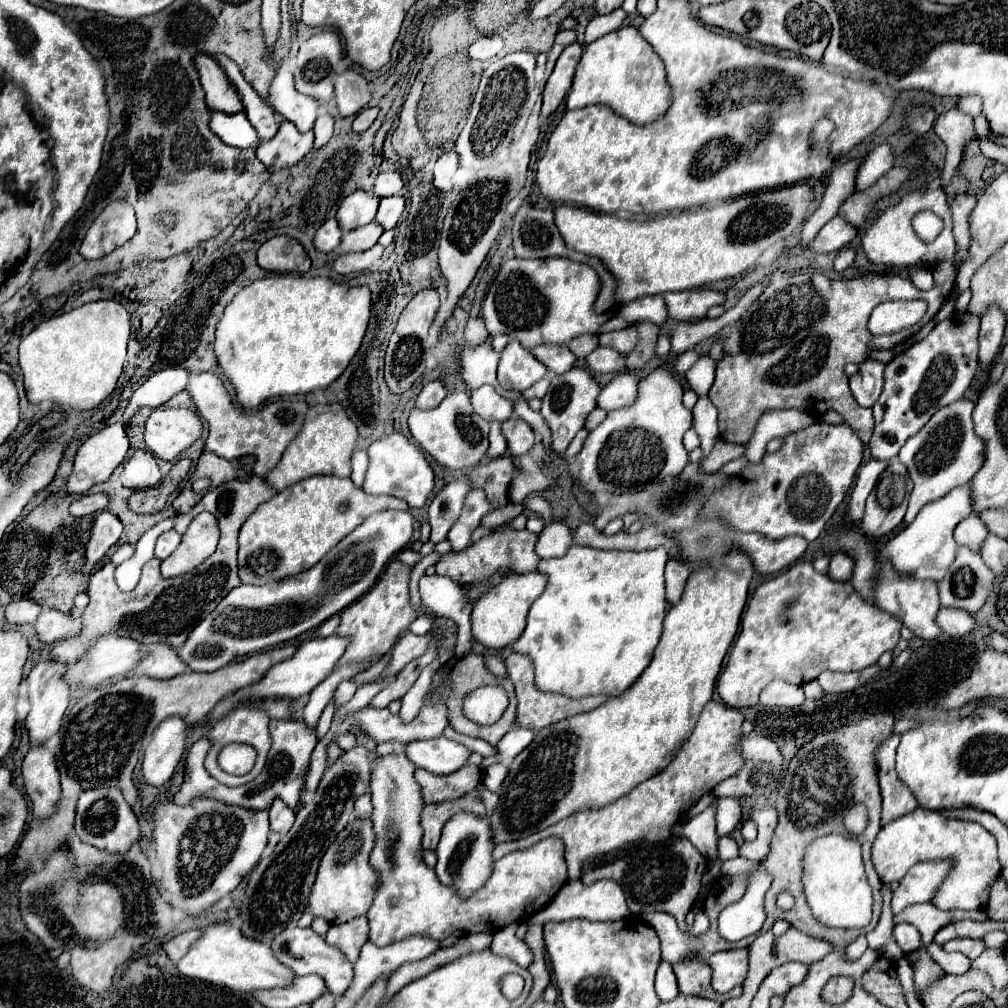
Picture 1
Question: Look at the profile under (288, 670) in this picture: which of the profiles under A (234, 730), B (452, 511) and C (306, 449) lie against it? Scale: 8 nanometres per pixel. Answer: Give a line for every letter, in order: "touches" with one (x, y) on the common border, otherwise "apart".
A: touches (226, 714)
B: apart
C: apart

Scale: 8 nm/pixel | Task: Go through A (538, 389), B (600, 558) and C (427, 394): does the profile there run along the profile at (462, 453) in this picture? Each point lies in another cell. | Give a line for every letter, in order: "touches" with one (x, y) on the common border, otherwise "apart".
A: apart
B: apart
C: touches (435, 406)

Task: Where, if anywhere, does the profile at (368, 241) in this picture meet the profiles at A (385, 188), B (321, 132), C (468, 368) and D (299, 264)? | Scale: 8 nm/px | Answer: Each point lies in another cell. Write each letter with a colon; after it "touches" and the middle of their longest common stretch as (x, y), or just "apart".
A: apart
B: apart
C: apart
D: apart

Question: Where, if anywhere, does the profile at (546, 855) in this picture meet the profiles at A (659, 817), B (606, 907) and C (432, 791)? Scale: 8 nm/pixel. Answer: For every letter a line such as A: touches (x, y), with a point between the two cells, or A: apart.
A: touches (537, 842)
B: touches (547, 904)
C: touches (419, 786)

